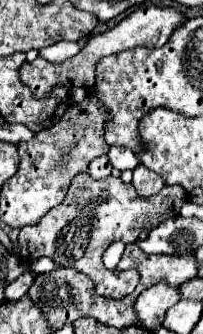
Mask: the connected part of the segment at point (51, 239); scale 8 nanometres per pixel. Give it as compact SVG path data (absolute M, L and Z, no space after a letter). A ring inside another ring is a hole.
M80 174L70 184L70 190L60 206L50 210L42 222L34 226L24 226L18 234L20 252L28 264L36 262L42 256L52 258L56 264L66 268L82 270L96 284L96 294L106 298L124 298L130 294L140 274L136 270L108 270L102 264L104 250L116 242L136 242L144 228L154 228L166 218L174 218L180 214L180 206L186 200L186 192L180 186L164 186L158 194L150 198L140 198L132 184L124 184L120 178L108 176L104 180L94 180L90 174Z

